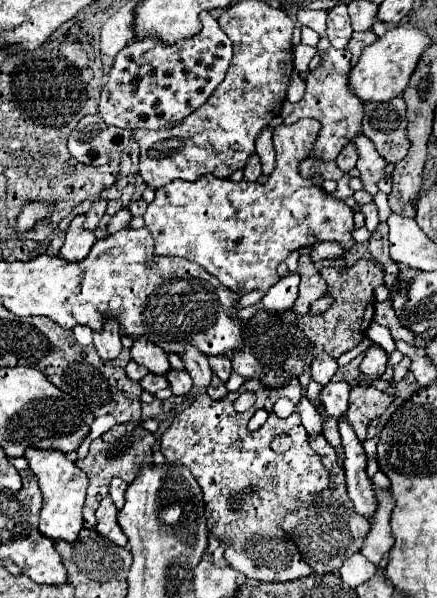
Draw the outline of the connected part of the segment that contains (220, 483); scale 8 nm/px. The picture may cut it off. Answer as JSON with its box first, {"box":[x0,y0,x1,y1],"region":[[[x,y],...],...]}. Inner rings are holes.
{"box":[162,378,328,582],"region":[[[294,378],[284,388],[266,390],[258,380],[248,380],[246,386],[230,392],[222,400],[210,400],[208,394],[198,394],[188,408],[174,416],[162,438],[166,460],[184,464],[198,480],[204,492],[208,528],[214,526],[214,534],[228,542],[224,552],[226,562],[260,582],[290,582],[312,574],[312,568],[302,560],[294,542],[280,528],[280,520],[300,500],[328,488],[328,470],[308,446],[308,434],[300,422],[300,414],[294,412],[290,418],[278,418],[274,414],[272,406],[282,396],[298,404],[300,382]],[[246,390],[254,392],[258,400],[250,410],[240,414],[232,402]],[[258,408],[268,410],[268,420],[260,430],[250,432],[248,420]],[[278,436],[292,438],[292,446],[284,454],[276,454],[270,448],[270,442]],[[236,438],[242,438],[240,450],[230,448]]]}

